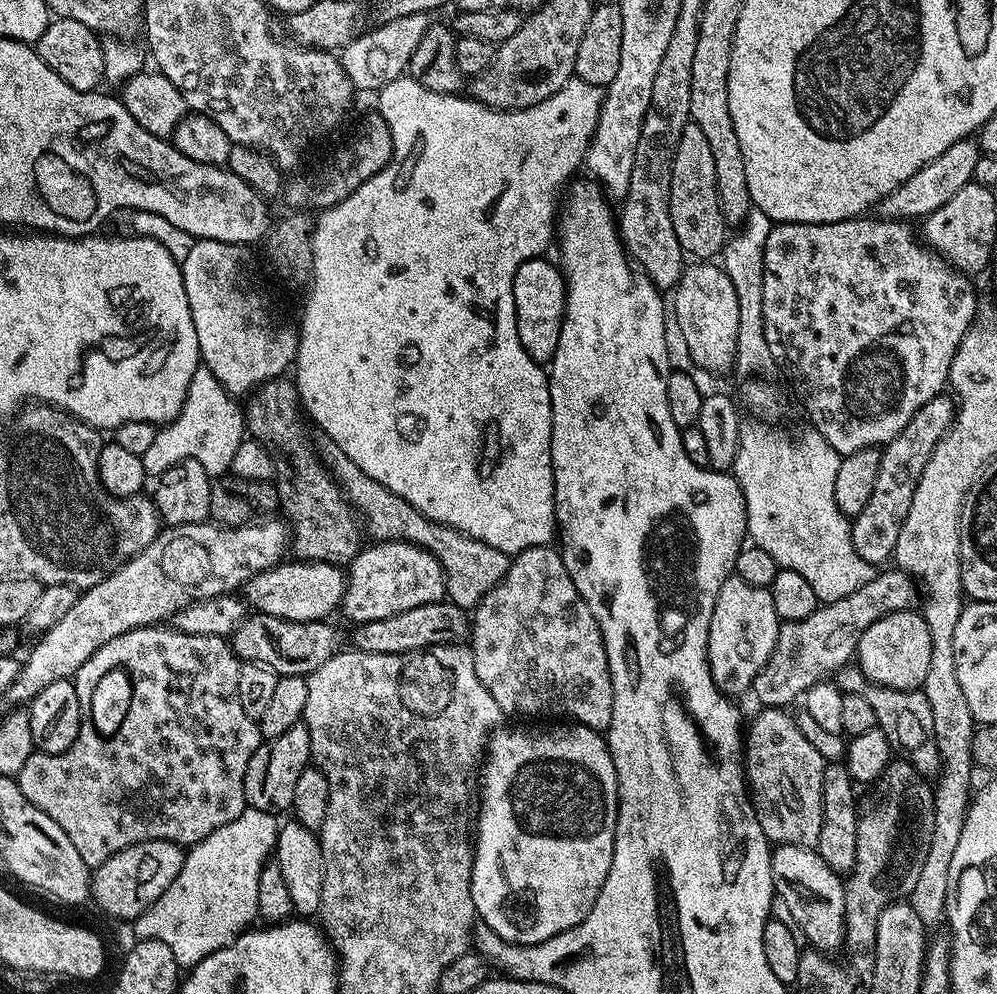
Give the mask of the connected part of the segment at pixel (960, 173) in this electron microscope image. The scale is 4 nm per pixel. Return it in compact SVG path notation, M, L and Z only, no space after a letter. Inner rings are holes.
M975 139L954 142L954 146L949 146L945 152L938 154L934 162L922 166L922 170L906 178L906 182L902 182L898 190L886 194L886 198L882 198L878 205L879 215L886 220L916 222L938 210L938 206L946 206L946 202L950 202L950 198L954 198L954 194L958 194L962 186L973 183L974 168L981 155L979 143Z

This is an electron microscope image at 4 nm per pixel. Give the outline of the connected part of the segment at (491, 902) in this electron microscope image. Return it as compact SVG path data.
M564 722L561 728L548 728L543 732L540 728L507 728L501 727L488 737L488 746L484 758L483 767L488 768L488 777L482 780L482 799L478 804L478 823L474 828L474 843L476 845L476 853L474 854L474 866L472 867L472 897L474 898L474 906L476 907L476 915L486 926L490 926L490 930L494 930L494 934L498 934L506 942L511 944L541 944L550 938L554 938L558 934L562 934L566 930L570 930L574 926L578 926L582 922L582 918L586 918L586 914L590 914L590 910L594 906L594 902L598 898L598 894L602 890L602 886L606 882L606 874L610 874L610 862L614 858L614 834L616 833L616 807L620 799L618 798L618 782L616 781L616 771L614 770L614 762L610 758L610 750L608 749L608 741L595 728L588 728L585 724L575 722Z

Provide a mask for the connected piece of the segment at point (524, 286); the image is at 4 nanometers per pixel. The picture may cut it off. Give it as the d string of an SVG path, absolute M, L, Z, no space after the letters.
M548 258L527 260L518 266L518 274L514 274L514 310L518 338L526 354L530 354L530 358L541 366L547 365L554 358L554 350L558 350L558 334L562 334L564 321L564 273L553 261L552 264Z

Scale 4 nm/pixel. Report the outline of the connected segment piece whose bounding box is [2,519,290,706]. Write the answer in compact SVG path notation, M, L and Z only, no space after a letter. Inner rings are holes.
M283 519L263 520L244 524L240 528L226 528L215 522L173 524L165 527L154 538L154 542L146 546L146 550L127 560L117 572L111 572L102 582L98 582L92 588L83 589L77 595L74 606L70 606L70 611L59 620L58 626L54 626L37 639L40 641L33 646L28 661L25 664L23 661L19 665L16 681L10 686L10 690L2 694L3 699L9 700L12 706L27 705L39 692L46 690L50 682L72 680L76 671L98 649L106 646L106 642L135 628L159 625L175 616L178 610L199 600L235 593L243 589L244 583L253 580L259 572L276 567L289 551L290 528Z

